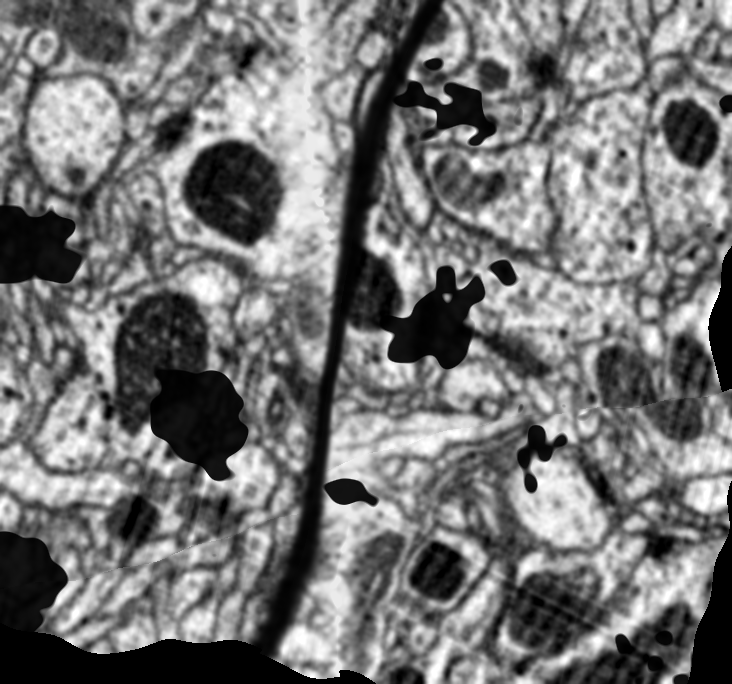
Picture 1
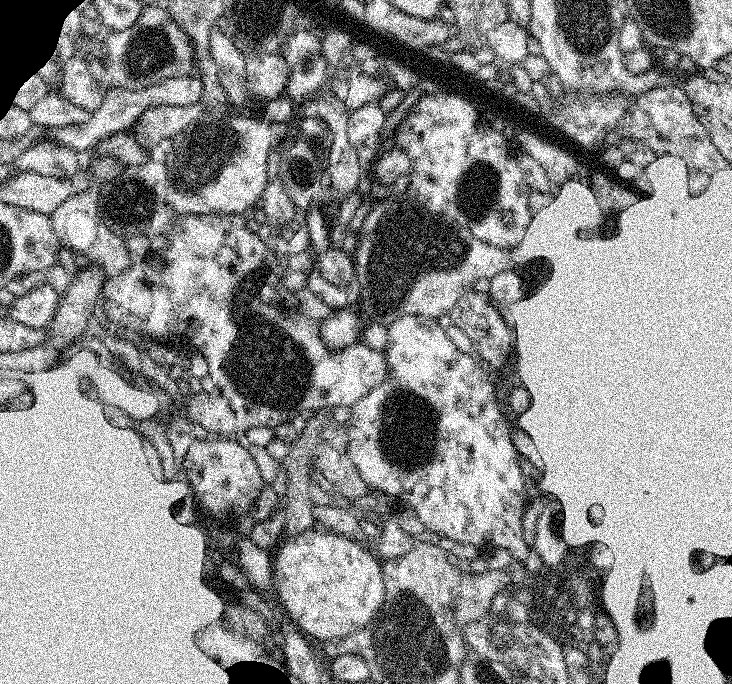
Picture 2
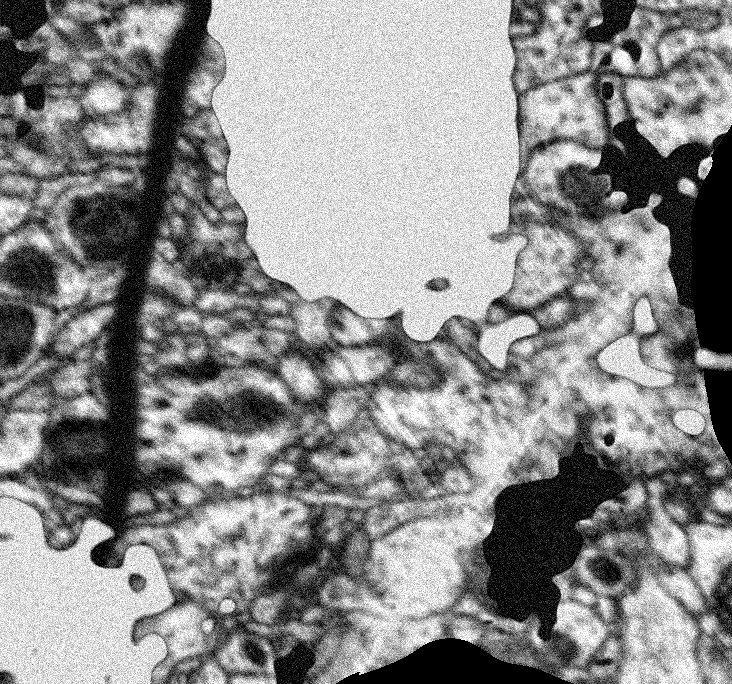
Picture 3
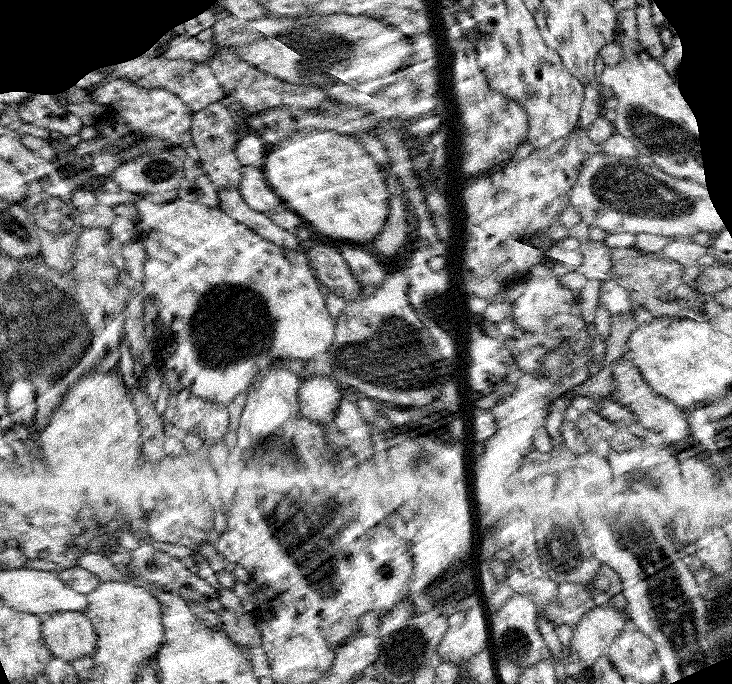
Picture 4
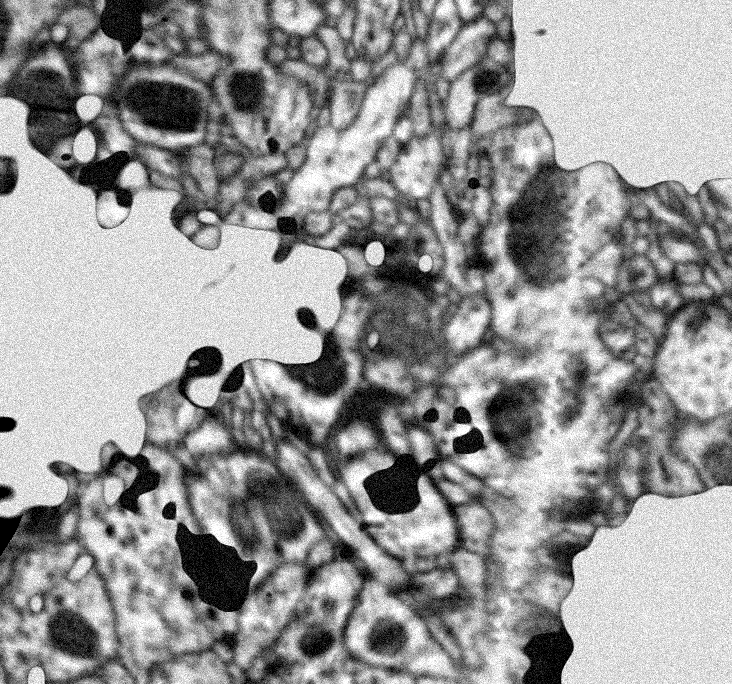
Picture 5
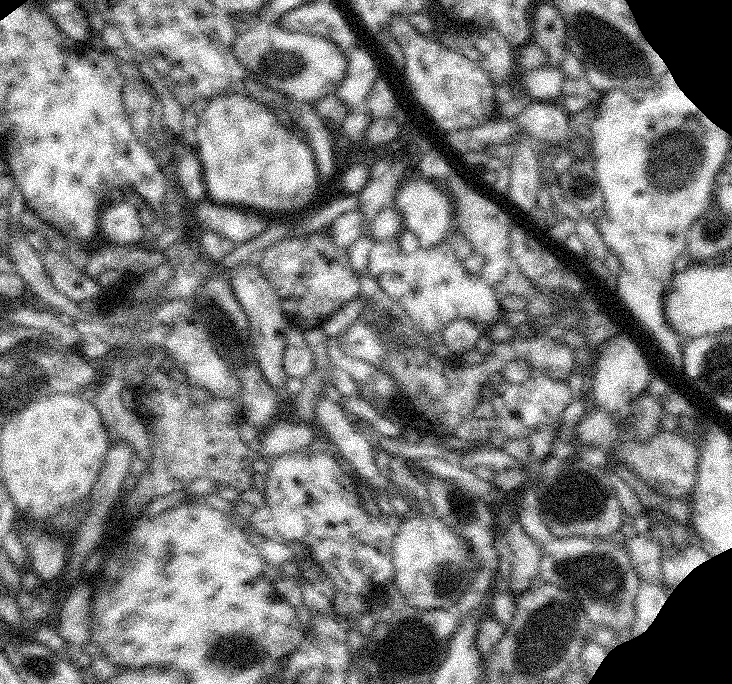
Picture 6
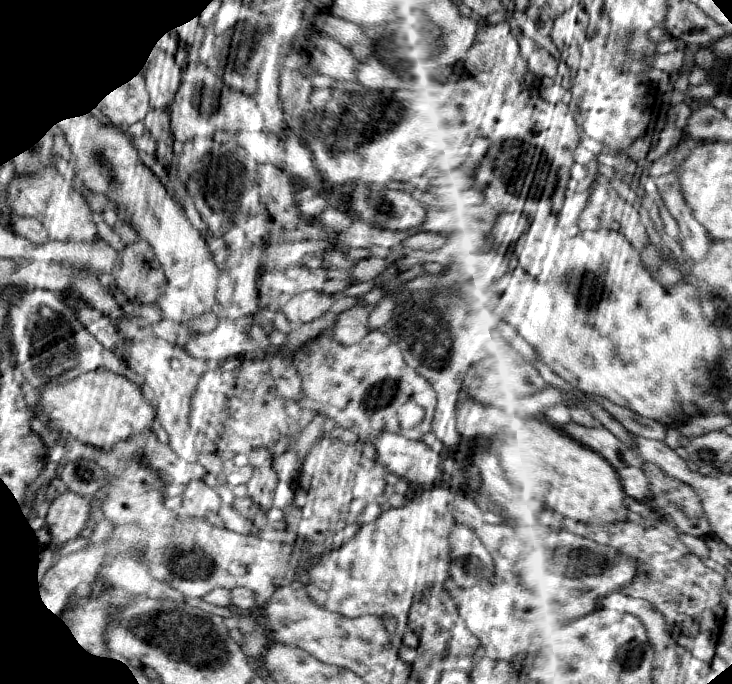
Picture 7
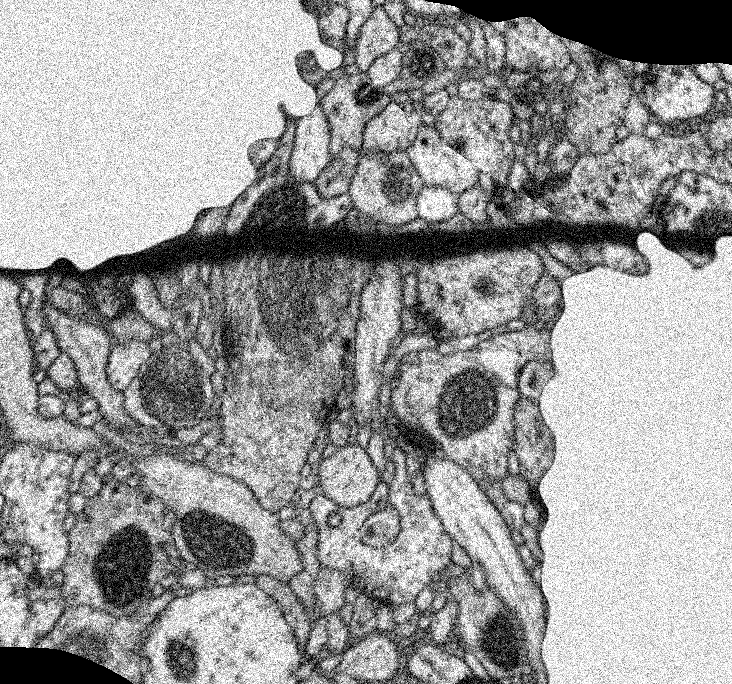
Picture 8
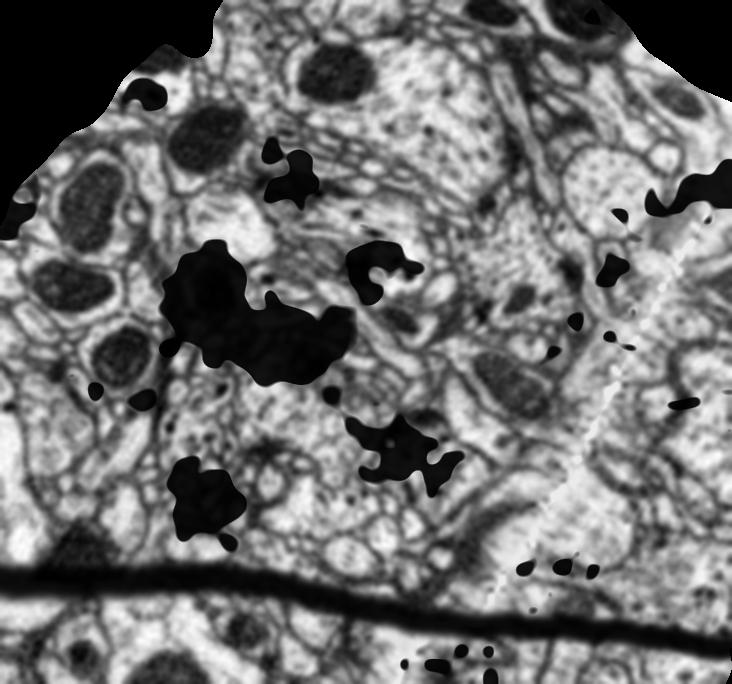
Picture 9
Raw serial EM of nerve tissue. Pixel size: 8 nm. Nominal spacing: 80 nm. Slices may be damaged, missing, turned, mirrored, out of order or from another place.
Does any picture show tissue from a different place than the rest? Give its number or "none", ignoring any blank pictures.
8

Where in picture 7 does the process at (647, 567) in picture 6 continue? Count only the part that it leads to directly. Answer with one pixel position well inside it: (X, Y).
(158, 123)

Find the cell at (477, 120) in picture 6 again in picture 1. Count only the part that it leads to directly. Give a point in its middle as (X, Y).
(500, 192)

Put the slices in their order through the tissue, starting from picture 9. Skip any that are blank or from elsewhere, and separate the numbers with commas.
9, 6, 3, 7, 2, 4, 1, 5

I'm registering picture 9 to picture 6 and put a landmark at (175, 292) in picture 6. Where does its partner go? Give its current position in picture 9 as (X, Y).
(566, 393)

